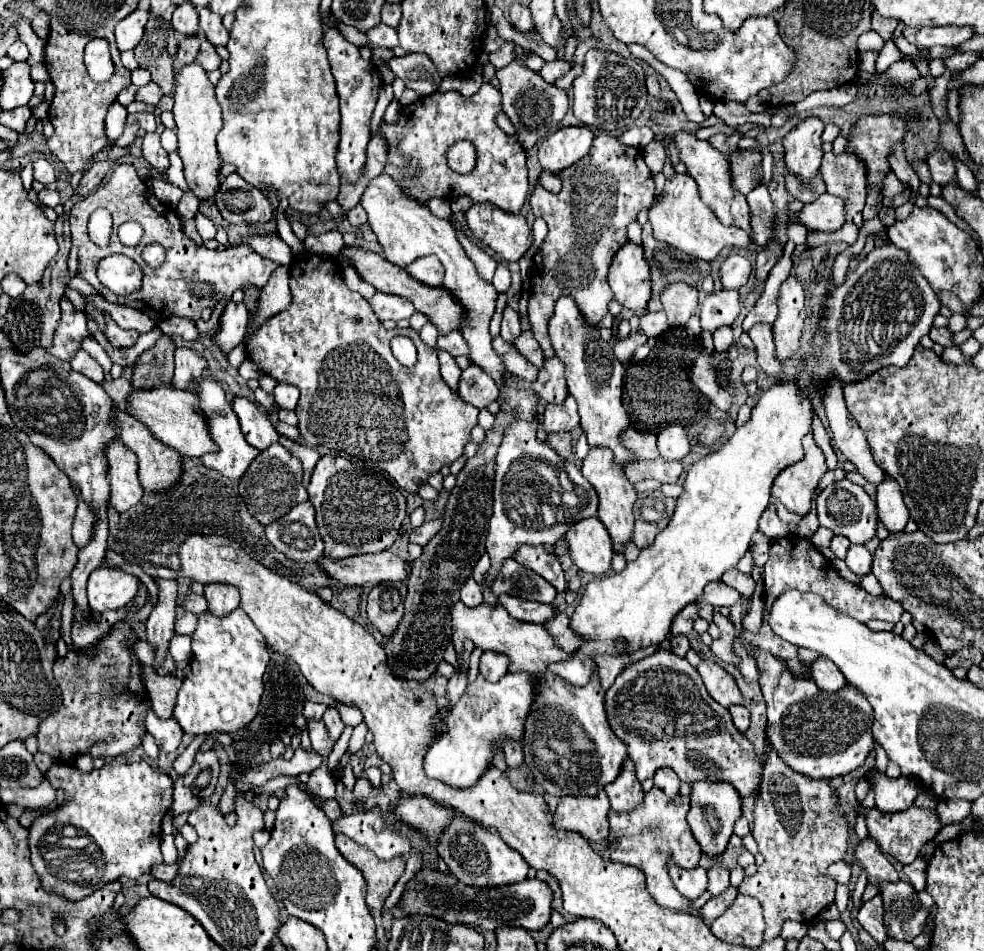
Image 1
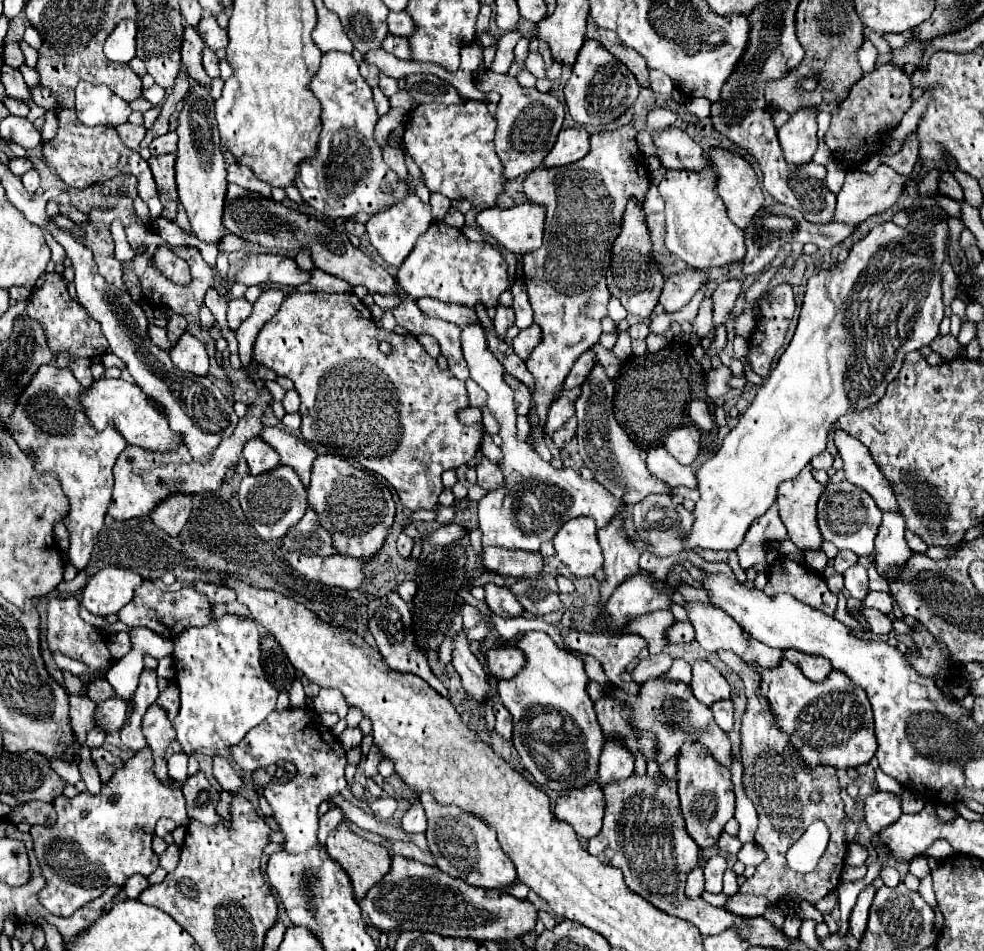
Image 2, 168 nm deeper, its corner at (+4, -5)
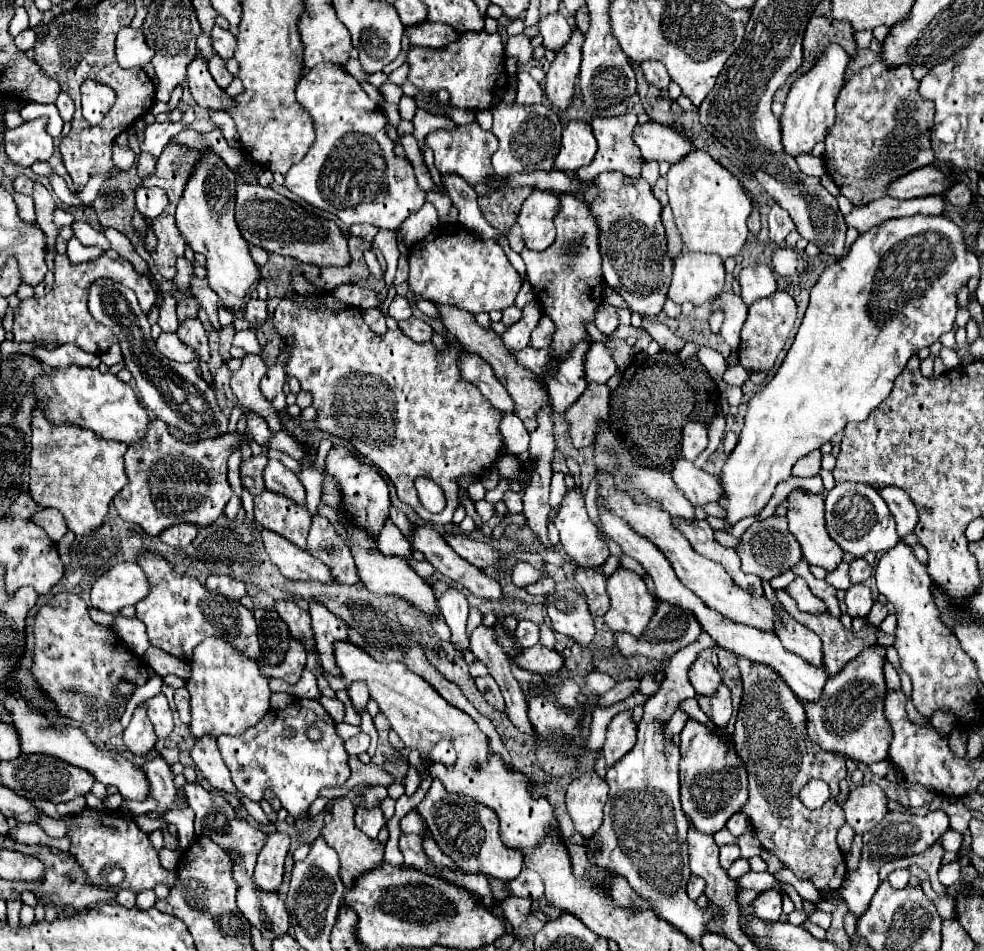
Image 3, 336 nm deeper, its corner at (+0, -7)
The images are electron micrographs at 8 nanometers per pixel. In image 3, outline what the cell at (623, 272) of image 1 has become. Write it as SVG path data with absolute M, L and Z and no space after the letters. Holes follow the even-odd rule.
M539 171L533 175L511 175L509 187L537 187L541 191L573 193L591 205L593 215L601 223L601 255L603 279L613 287L629 305L631 311L643 317L661 313L671 283L673 261L667 257L665 227L661 223L661 203L655 199L649 183L641 179L625 179L621 173L603 173L597 183L585 185L561 171Z

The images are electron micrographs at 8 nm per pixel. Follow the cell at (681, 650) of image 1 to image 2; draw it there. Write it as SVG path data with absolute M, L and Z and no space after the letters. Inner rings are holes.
M657 653L657 655L649 655L645 659L641 659L635 669L631 671L631 679L639 685L643 685L645 681L653 679L653 677L661 677L669 667L671 667L673 659L665 653Z

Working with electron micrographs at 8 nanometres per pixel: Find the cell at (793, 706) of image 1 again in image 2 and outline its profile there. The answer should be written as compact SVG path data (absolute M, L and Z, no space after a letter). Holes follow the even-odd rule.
M783 661L777 669L751 667L763 679L763 695L769 699L777 727L789 733L793 747L801 753L807 765L851 769L871 761L877 751L871 705L867 693L859 685L853 685L845 673L833 669L825 681L815 683L789 661Z

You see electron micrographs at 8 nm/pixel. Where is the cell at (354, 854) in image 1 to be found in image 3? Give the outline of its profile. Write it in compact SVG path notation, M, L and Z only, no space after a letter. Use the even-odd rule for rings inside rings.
M335 799L335 803L331 803L329 807L329 813L325 815L325 825L321 829L321 835L325 837L327 845L333 847L339 855L339 861L341 861L341 869L339 869L339 875L341 875L341 881L343 885L349 889L355 885L355 881L371 871L373 867L379 867L381 861L383 861L383 849L385 845L383 843L377 843L375 839L367 837L353 821L353 815L355 815L355 805L349 801L349 799Z

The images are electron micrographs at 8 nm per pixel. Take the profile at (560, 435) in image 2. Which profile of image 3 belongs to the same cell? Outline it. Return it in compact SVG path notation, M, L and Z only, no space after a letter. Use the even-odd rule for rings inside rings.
M589 383L581 399L577 399L577 403L565 411L569 435L577 449L593 445L593 431L597 423L609 417L609 395L611 389L607 385Z

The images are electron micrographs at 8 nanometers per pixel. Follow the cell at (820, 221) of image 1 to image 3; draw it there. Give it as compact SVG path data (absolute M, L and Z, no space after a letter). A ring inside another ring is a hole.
M927 165L915 171L909 171L903 177L893 179L885 193L887 197L895 199L915 199L915 197L925 197L925 195L937 195L949 189L953 179L947 179L935 165Z

